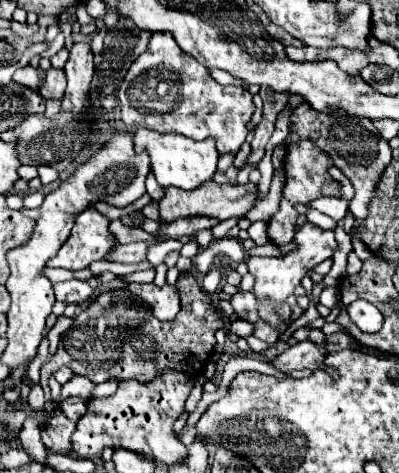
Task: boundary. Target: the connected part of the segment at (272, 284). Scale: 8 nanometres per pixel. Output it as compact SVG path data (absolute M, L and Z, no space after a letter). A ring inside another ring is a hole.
M306 221L296 233L294 239L298 249L282 255L282 257L248 257L248 269L250 273L256 277L256 285L254 285L254 295L256 297L268 297L270 301L282 305L286 301L288 295L292 295L294 287L300 285L300 279L318 263L322 263L324 259L332 257L336 251L336 239L334 239L334 231L324 231L320 227L316 227L314 223Z

